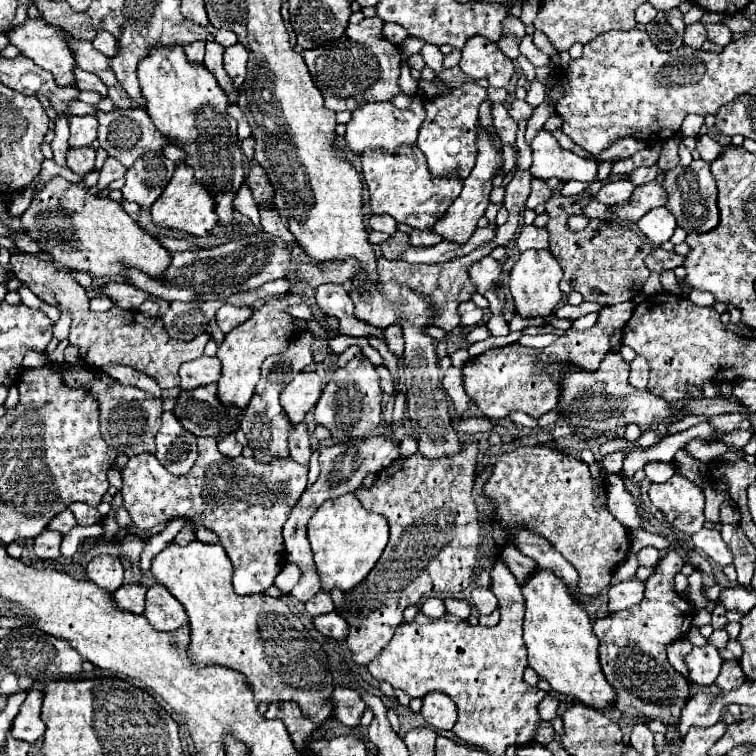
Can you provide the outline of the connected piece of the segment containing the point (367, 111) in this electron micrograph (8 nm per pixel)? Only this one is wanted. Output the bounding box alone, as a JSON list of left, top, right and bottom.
[344,99,424,155]

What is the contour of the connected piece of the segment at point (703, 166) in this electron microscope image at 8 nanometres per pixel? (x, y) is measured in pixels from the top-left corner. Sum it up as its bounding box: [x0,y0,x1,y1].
[662,159,720,231]

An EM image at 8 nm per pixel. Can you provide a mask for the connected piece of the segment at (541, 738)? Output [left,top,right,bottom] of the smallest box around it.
[534,721,554,745]

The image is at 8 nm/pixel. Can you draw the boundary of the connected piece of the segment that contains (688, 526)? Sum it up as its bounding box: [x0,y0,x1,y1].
[648,473,704,535]

